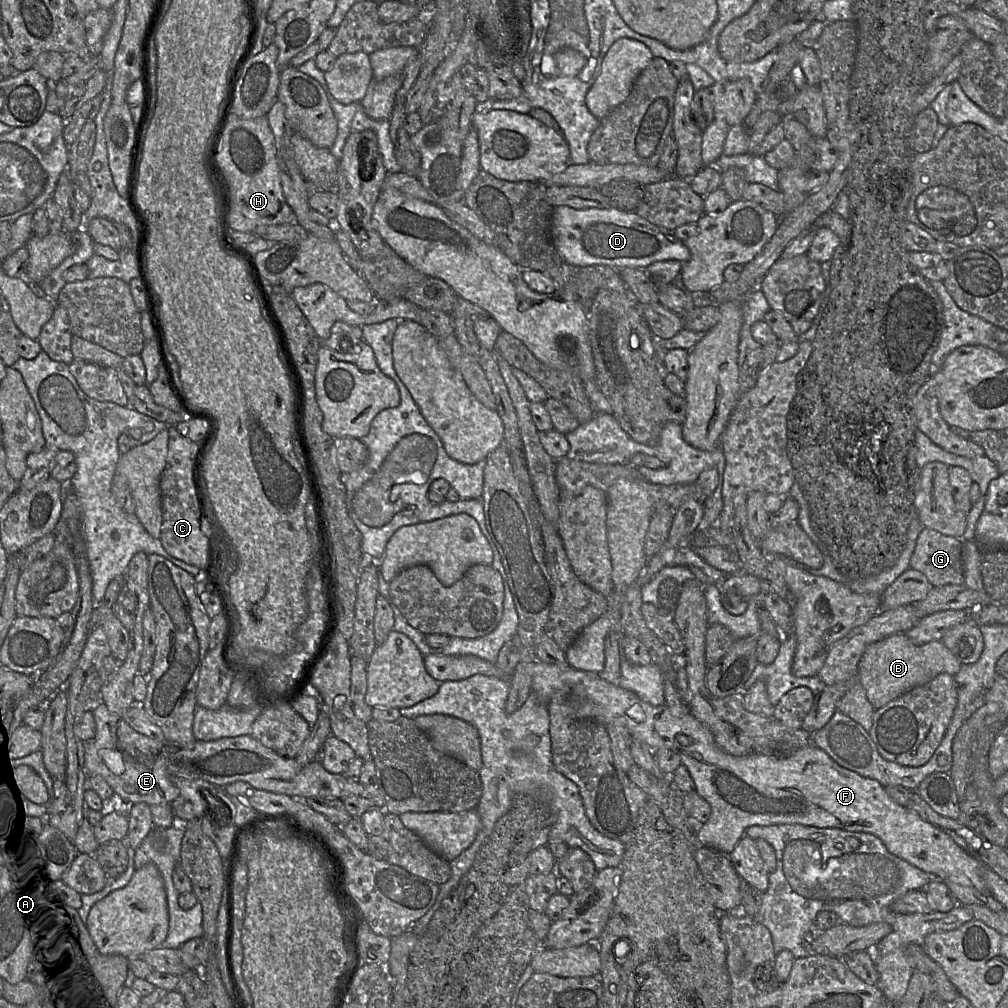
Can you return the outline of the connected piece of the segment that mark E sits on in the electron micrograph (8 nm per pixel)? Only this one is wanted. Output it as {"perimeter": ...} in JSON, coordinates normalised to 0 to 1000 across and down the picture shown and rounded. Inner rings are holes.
{"perimeter":[[[103,697],[97,699],[92,705],[94,719],[95,719],[95,728],[93,732],[83,738],[84,749],[83,749],[83,761],[86,770],[99,770],[102,772],[106,778],[112,783],[114,787],[114,791],[123,798],[135,798],[135,797],[145,797],[148,800],[151,799],[160,799],[160,798],[169,798],[172,794],[174,794],[178,789],[178,783],[176,781],[176,776],[178,774],[188,773],[188,774],[201,774],[219,781],[222,781],[226,778],[240,775],[244,776],[250,781],[258,784],[263,784],[267,786],[272,786],[276,788],[282,788],[289,790],[290,792],[306,792],[306,791],[315,791],[315,792],[323,792],[323,793],[341,793],[346,790],[358,790],[360,791],[361,782],[358,778],[354,776],[350,776],[345,774],[338,768],[329,768],[321,763],[319,758],[316,755],[311,755],[305,759],[298,759],[294,755],[293,752],[284,752],[271,744],[260,739],[256,734],[251,732],[248,729],[240,729],[235,731],[222,731],[215,734],[209,735],[193,735],[191,739],[188,740],[181,740],[177,737],[171,737],[167,734],[157,735],[152,732],[146,731],[142,728],[135,726],[120,710],[117,710],[113,707],[110,707],[106,700]]]}

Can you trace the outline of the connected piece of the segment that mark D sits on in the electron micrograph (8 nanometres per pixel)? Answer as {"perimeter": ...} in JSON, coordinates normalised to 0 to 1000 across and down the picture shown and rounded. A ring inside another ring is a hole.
{"perimeter":[[[564,204],[550,205],[546,233],[548,240],[557,253],[564,262],[572,264],[602,263],[611,267],[619,265],[639,266],[652,259],[672,258],[681,260],[686,251],[679,239],[669,233],[669,228],[656,226],[628,209],[618,209],[612,206],[583,206],[570,207]]]}

